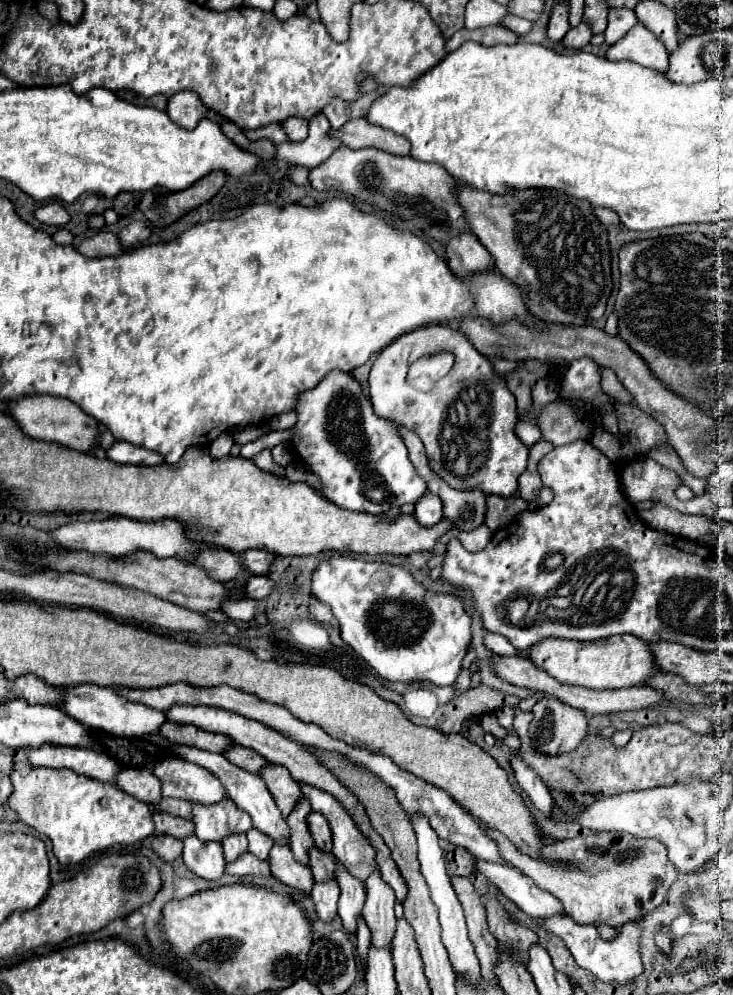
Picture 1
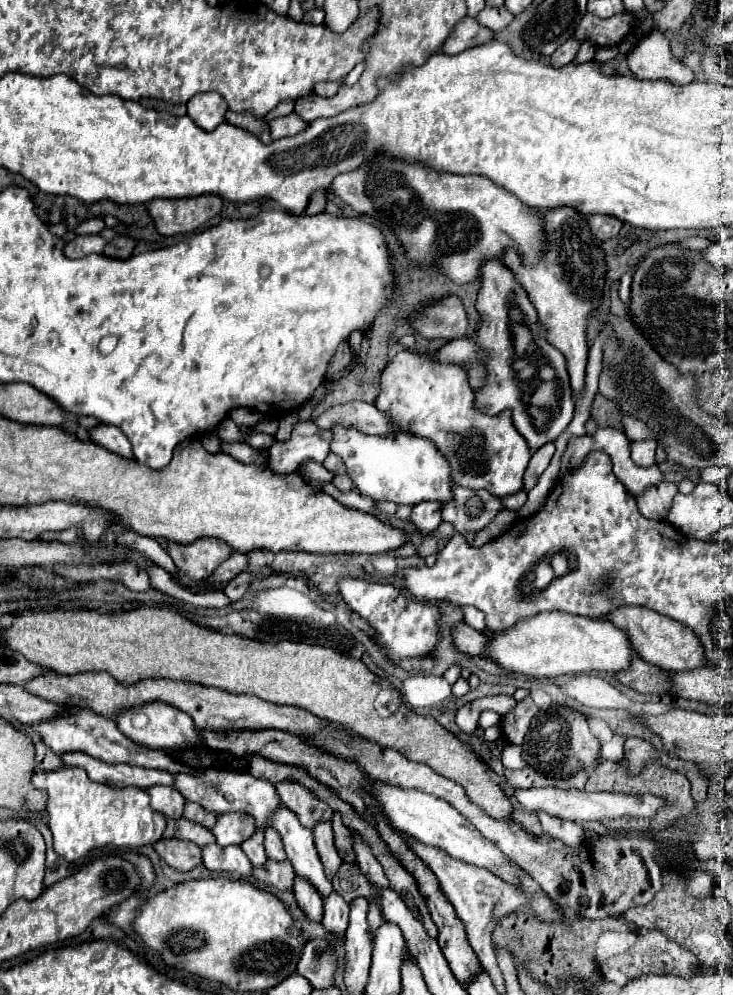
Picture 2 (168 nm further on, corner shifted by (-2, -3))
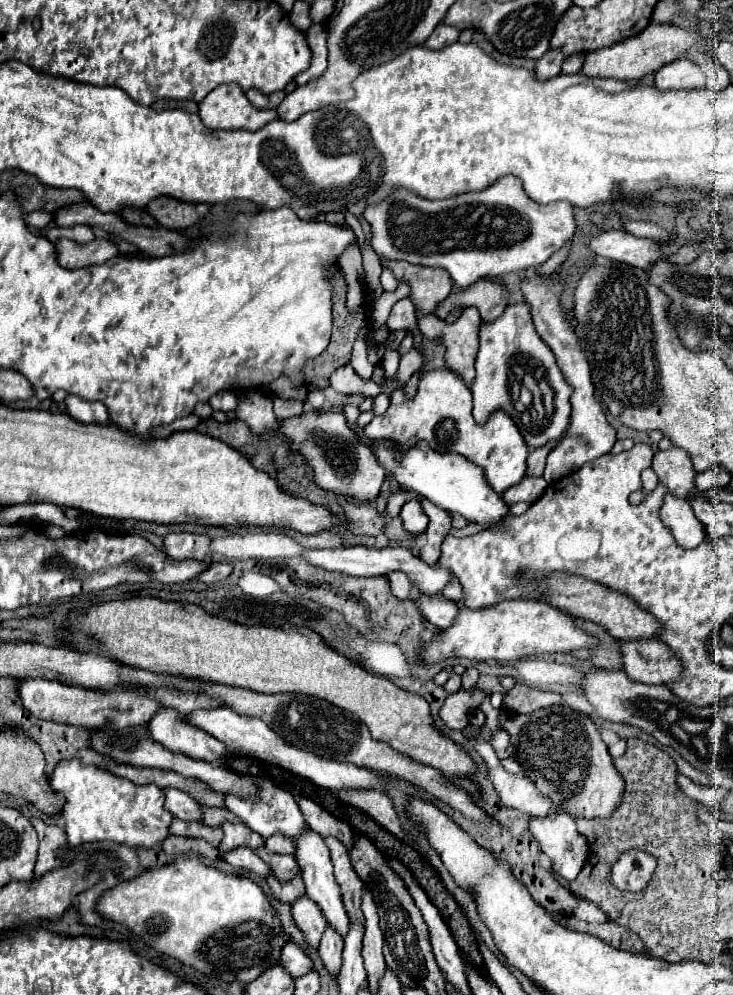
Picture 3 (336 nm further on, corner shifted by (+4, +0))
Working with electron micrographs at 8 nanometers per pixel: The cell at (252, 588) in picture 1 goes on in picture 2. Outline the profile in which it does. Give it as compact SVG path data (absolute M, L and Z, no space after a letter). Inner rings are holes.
M244 570L240 576L234 576L232 582L228 582L228 584L224 586L224 594L226 594L232 602L236 602L236 600L240 600L240 598L246 594L248 584L250 584L250 574Z

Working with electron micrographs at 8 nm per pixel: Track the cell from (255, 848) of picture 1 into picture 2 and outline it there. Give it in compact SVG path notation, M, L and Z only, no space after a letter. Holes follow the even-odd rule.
M266 828L264 832L264 846L266 846L266 854L270 860L286 860L286 852L284 852L284 846L282 846L282 838L280 834L274 830L274 828Z

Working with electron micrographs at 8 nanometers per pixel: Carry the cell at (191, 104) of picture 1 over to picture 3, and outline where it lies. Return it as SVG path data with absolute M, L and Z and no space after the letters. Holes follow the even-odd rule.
M220 85L198 103L198 117L208 129L248 129L258 131L266 123L280 119L274 109L256 111L240 87Z

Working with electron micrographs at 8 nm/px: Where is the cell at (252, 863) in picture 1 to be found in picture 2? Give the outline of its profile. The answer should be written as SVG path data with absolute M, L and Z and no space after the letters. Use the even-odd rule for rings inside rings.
M270 860L264 868L270 872L270 884L272 884L274 888L278 888L278 890L282 890L282 892L284 892L284 890L292 890L292 884L294 884L296 874L294 874L294 868L290 866L288 860L284 860L284 862L274 862L274 860Z

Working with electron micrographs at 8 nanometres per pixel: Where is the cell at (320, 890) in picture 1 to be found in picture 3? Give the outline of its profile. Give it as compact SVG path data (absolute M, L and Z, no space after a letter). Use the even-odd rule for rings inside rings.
M330 925L326 927L318 951L320 951L320 957L324 961L324 967L328 967L328 971L332 975L338 975L340 955L342 955L342 935L334 927L330 927Z

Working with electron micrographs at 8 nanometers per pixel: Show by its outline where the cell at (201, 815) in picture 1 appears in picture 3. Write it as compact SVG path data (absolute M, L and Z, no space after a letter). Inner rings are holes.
M222 823L220 829L224 831L224 839L220 843L220 851L228 851L228 849L236 849L236 847L250 847L256 849L264 843L264 839L256 833L250 831L250 827L246 827L244 823Z

